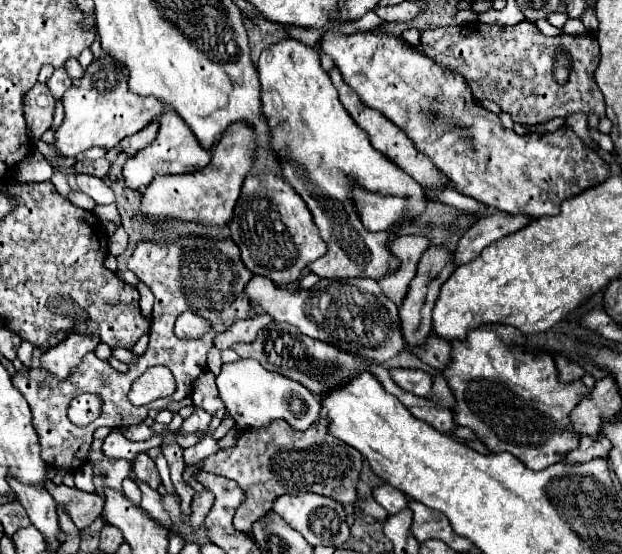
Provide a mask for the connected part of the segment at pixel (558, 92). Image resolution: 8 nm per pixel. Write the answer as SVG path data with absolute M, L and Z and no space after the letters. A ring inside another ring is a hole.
M527 19L517 25L453 25L423 31L421 51L461 73L473 97L479 101L495 101L515 123L533 127L573 113L595 113L599 119L605 117L603 95L593 77L599 65L599 45L593 35L573 37L563 33L559 37L545 37L537 25ZM561 53L571 59L565 83L557 83L553 77L553 65Z

